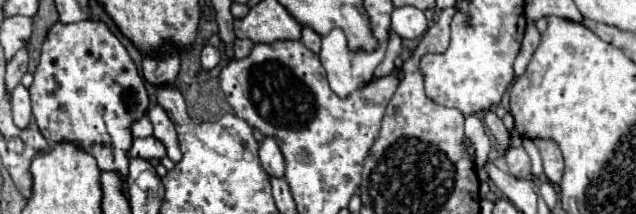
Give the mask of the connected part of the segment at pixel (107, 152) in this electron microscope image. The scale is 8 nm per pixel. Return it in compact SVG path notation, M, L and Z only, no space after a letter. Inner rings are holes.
M84 19L78 23L56 23L50 27L42 45L40 63L34 71L30 97L36 123L48 141L58 143L60 139L68 139L80 143L82 149L98 161L98 167L102 171L114 169L126 181L128 151L132 147L132 125L146 115L150 97L146 91L146 83L136 69L136 63L128 55L122 41L104 21Z

